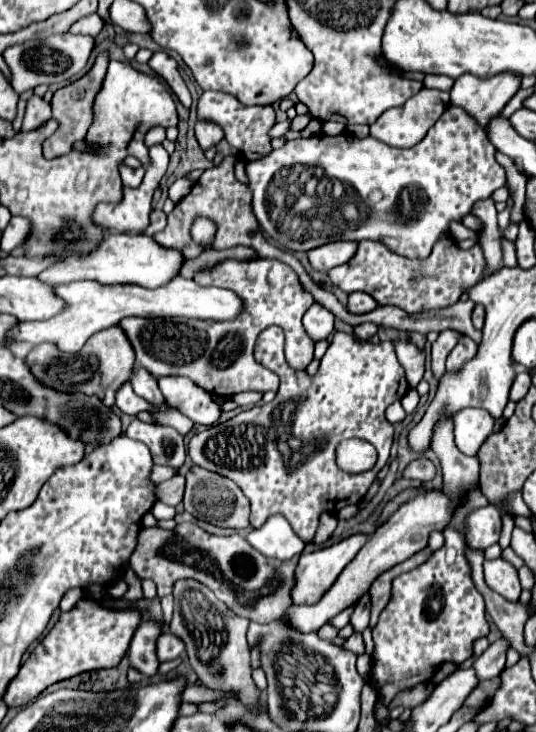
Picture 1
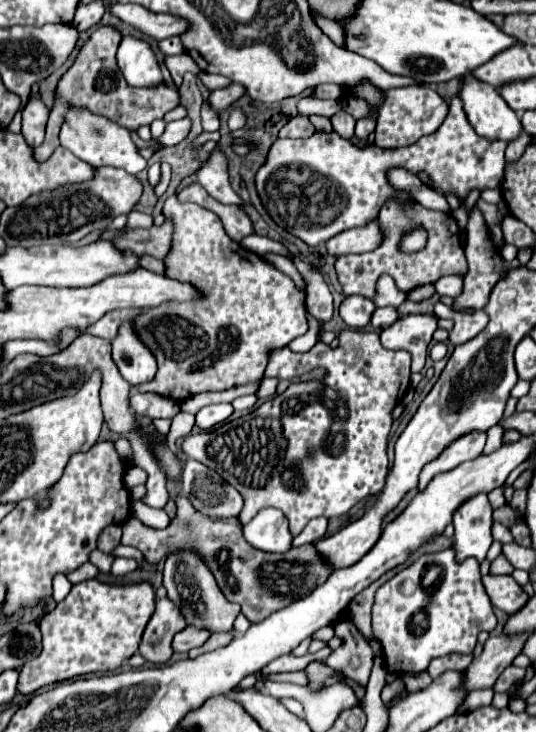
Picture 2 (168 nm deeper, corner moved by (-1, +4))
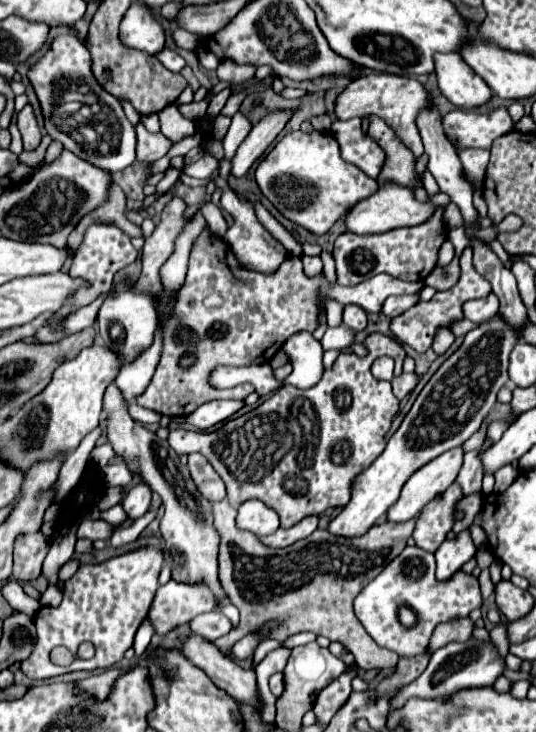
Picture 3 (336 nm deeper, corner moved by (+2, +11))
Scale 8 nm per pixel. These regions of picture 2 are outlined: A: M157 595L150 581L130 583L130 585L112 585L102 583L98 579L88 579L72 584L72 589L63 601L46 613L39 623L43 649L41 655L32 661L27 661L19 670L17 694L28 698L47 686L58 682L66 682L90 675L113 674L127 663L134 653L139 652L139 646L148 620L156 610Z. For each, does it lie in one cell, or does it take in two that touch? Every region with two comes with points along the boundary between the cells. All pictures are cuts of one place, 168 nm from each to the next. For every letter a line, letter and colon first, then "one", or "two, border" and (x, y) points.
A: one

